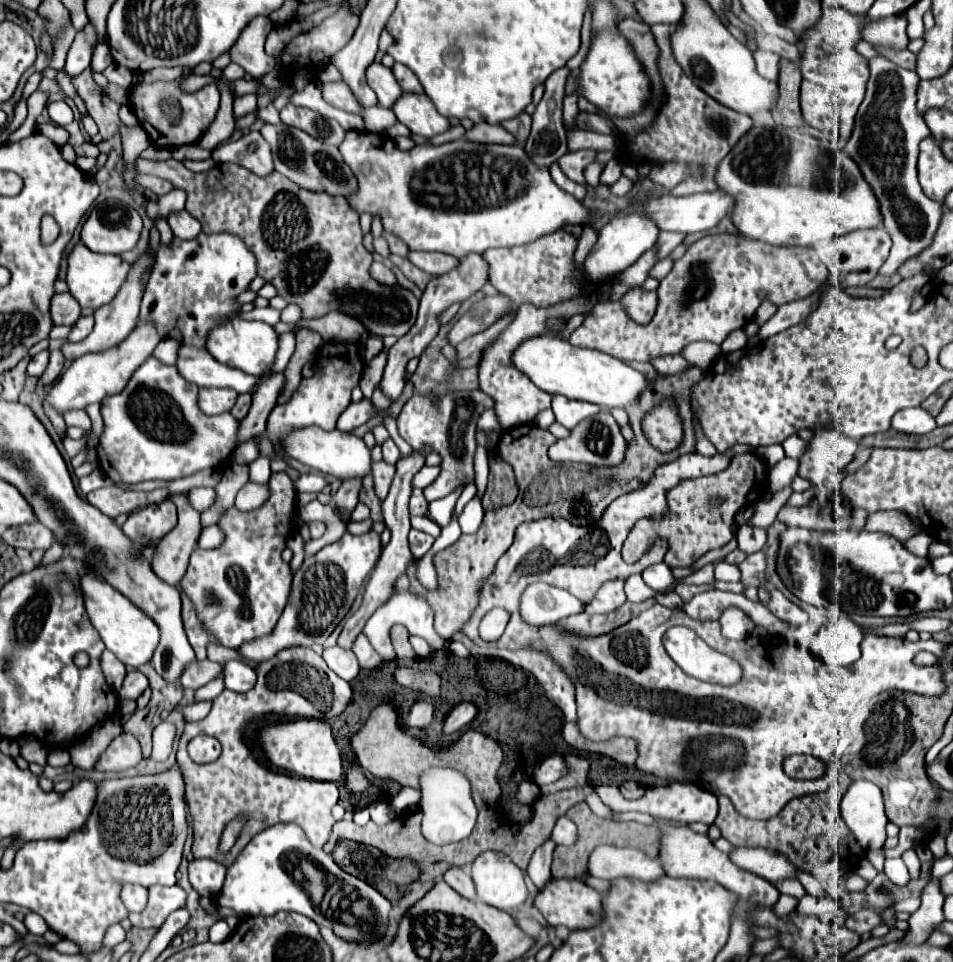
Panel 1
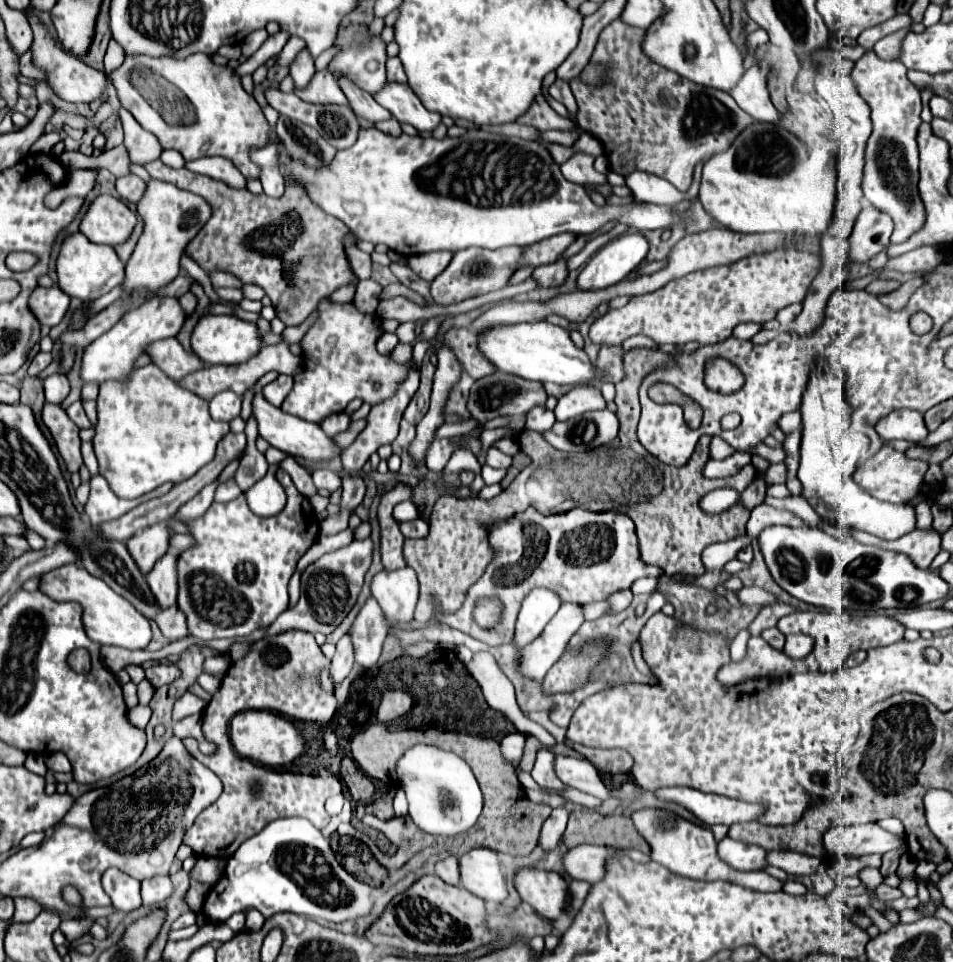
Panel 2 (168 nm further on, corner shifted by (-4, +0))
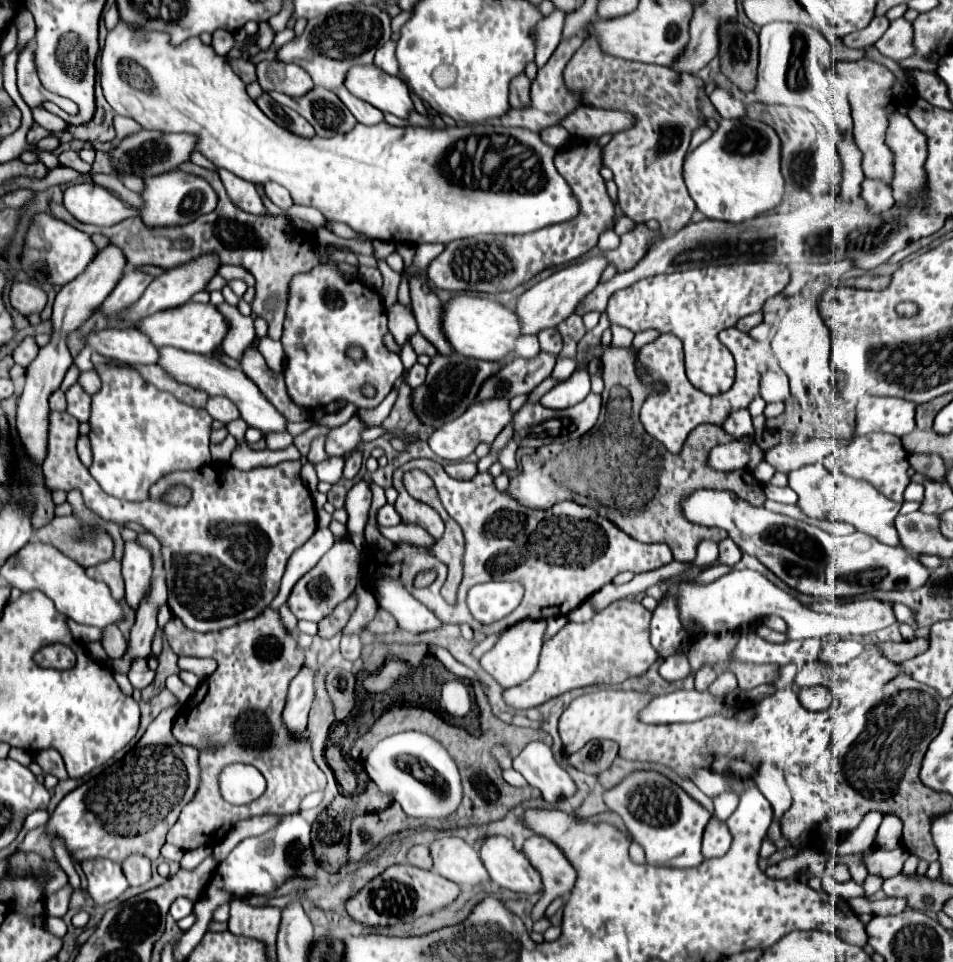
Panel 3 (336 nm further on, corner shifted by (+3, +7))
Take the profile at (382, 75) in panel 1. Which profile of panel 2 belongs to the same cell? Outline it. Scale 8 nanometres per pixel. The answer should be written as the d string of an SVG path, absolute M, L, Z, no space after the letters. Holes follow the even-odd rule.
M351 23L337 31L335 47L339 47L339 51L327 65L327 69L333 73L335 79L347 77L349 81L357 83L357 87L361 87L369 93L375 93L385 85L385 81L387 81L387 77L385 77L385 59L387 59L385 47L387 47L387 43L381 39L381 35L371 35L367 25Z

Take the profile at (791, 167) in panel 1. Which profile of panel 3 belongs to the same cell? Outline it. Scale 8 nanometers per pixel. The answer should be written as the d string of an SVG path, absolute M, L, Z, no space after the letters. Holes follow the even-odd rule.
M720 120L718 130L688 154L684 182L696 208L710 220L738 224L760 218L778 208L786 194L786 182L780 172L780 138L760 120Z

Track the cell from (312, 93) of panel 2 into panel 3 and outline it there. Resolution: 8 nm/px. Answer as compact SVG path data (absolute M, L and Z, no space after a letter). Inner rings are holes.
M262 60L256 66L258 82L264 90L276 90L292 98L304 96L314 88L310 74L298 64L286 64L280 60Z

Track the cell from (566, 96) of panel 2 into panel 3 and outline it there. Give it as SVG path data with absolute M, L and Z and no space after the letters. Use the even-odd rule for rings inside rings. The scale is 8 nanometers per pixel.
M574 36L574 40L562 40L560 46L556 48L556 52L552 54L552 58L546 62L546 66L538 68L538 76L532 82L532 90L530 90L530 94L532 94L532 106L530 108L524 108L524 110L510 108L502 118L490 120L490 122L496 124L496 126L528 128L528 130L540 134L544 128L554 126L554 124L558 124L558 120L566 118L578 106L578 100L574 100L574 96L570 96L570 92L566 92L566 86L562 84L562 68L566 66L566 62L570 60L570 56L580 48L580 44L582 44L580 36Z

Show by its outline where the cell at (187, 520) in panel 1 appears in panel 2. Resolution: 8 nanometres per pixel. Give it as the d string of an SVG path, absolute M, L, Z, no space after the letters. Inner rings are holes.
M171 549L157 561L153 571L147 575L149 589L153 591L161 607L171 607L177 603L177 557L179 553Z

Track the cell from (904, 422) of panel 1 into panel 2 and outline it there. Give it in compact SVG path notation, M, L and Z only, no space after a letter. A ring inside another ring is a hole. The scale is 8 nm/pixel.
M897 409L879 419L875 431L883 441L893 439L909 439L909 441L923 441L927 437L927 427L923 423L923 415L913 409Z

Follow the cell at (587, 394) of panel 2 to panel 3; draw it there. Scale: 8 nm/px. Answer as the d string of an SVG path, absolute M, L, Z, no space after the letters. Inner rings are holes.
M576 370L568 380L556 384L548 394L544 394L540 404L552 410L562 410L582 402L588 394L590 394L590 374L586 370Z

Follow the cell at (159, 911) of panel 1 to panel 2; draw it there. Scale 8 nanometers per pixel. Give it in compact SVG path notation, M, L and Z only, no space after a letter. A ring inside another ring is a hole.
M165 875L141 881L141 897L145 905L161 905L171 893L173 893L173 885Z

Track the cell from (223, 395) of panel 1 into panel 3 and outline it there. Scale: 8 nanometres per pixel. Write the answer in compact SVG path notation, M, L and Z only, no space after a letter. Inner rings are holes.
M210 396L208 398L208 404L206 404L206 410L208 410L208 414L214 420L220 420L224 424L228 424L230 420L240 418L238 408L228 398L222 398L222 396Z

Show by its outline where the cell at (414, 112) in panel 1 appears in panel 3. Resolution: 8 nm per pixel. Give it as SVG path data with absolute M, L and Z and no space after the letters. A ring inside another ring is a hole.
M374 64L352 68L346 76L346 88L364 102L370 102L382 112L390 112L402 120L414 112L414 102L406 84L398 76L390 76Z

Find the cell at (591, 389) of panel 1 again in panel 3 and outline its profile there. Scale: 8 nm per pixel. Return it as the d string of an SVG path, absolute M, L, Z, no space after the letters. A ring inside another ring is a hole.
M466 294L454 296L444 308L442 328L444 328L444 334L448 336L448 342L452 344L452 348L466 358L506 362L506 360L514 360L514 358L532 360L540 354L538 336L522 334L522 324L518 320L516 312L510 306L498 304L490 298L478 298L478 296L466 296Z

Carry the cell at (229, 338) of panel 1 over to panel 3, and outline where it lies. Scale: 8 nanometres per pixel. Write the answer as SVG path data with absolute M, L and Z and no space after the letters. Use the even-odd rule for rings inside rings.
M186 302L182 304L182 308L172 308L170 312L158 312L150 316L150 320L146 320L146 324L142 324L142 328L138 330L146 332L150 340L158 344L158 348L172 346L186 352L206 354L206 356L212 354L216 348L220 348L220 344L228 334L226 318L212 304L196 304L196 302Z

